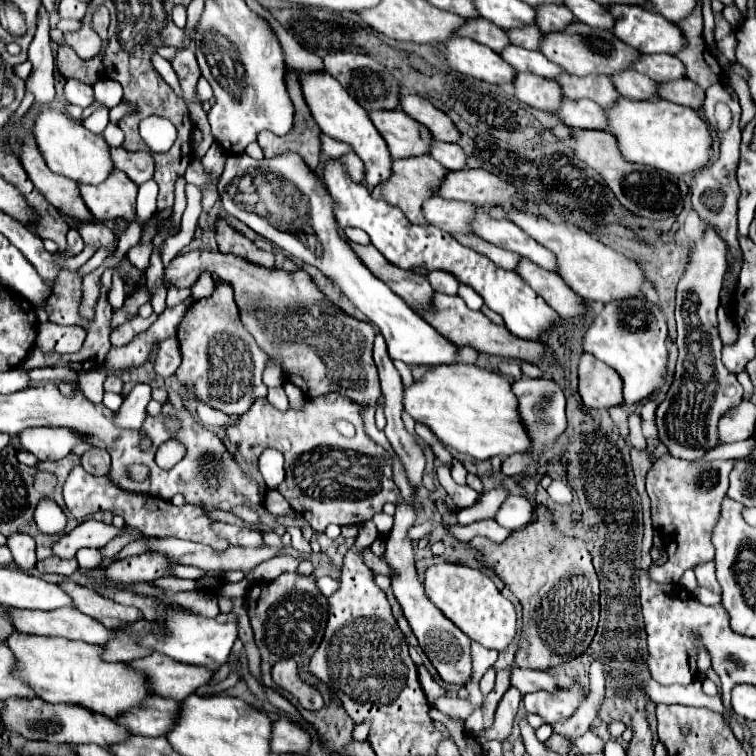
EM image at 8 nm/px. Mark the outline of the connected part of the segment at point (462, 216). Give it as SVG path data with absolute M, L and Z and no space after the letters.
M432 195L422 205L422 213L430 225L446 233L472 233L470 229L470 219L474 215L472 203L446 201L438 195Z

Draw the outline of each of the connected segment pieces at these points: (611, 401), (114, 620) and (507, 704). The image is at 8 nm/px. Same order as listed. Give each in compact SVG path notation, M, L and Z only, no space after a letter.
M584 353L578 363L578 393L590 409L608 409L624 403L618 373L590 353Z
M70 579L60 583L60 587L70 595L72 607L90 615L92 619L98 619L108 629L114 629L114 627L118 629L122 623L132 623L132 621L138 621L142 617L142 613L136 607L118 605L118 603L104 599L98 593L94 593L92 589L78 585Z
M510 687L504 693L504 697L500 699L500 703L498 703L498 709L496 709L496 715L494 715L494 725L490 729L484 729L478 735L480 737L480 743L486 743L490 739L506 741L506 737L512 731L512 723L514 723L514 717L516 717L516 711L518 711L520 701L522 701L522 695L518 693L518 689L516 687Z

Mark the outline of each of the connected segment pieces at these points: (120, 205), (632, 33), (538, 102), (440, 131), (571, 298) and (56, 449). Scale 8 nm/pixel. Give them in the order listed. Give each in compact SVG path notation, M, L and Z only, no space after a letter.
M114 169L100 185L78 183L80 195L94 215L102 223L112 223L120 217L136 221L136 185L118 169Z
M606 5L610 9L610 15L614 15L614 27L612 33L624 41L626 45L634 47L640 53L670 53L676 55L678 49L684 47L684 35L678 31L678 25L670 23L658 13L648 11L642 5Z
M518 73L512 81L514 97L520 103L536 107L540 111L554 111L560 105L562 91L554 79L542 79L534 73Z
M400 93L400 105L406 115L410 115L414 121L424 125L434 139L438 141L448 141L456 143L458 141L458 129L450 121L446 113L436 109L428 99L420 95L410 95L410 93Z
M520 259L516 273L562 317L576 317L584 311L584 303L570 287L562 281L562 277L554 271L546 271L528 259Z
M38 427L26 429L16 435L22 449L36 455L40 461L64 459L78 443L86 441L86 435L78 435L68 427Z

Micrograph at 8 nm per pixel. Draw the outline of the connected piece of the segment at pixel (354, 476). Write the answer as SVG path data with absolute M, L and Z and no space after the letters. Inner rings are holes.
M330 393L322 395L318 399L304 399L302 409L290 407L288 411L278 411L274 405L270 405L268 399L256 399L254 405L246 415L240 415L238 423L224 427L228 441L238 449L238 453L246 459L248 465L258 463L258 455L266 447L274 447L282 451L286 459L286 479L276 489L288 499L294 511L298 511L314 531L324 531L330 523L336 525L360 525L364 521L370 521L376 513L382 511L384 503L396 503L398 501L398 489L392 481L392 469L390 469L390 455L378 447L364 431L362 431L362 419L360 409L356 403L346 399L344 395ZM334 419L348 419L356 427L356 435L352 439L342 437L334 427Z

